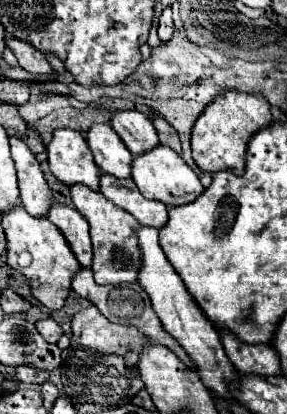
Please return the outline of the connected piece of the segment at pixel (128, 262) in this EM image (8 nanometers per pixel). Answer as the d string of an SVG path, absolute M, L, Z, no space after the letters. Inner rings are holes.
M72 185L70 195L76 211L90 223L90 237L94 245L92 273L98 285L136 283L140 271L140 249L136 241L136 229L140 229L140 223L130 213L108 201L102 193L96 193L86 185Z

